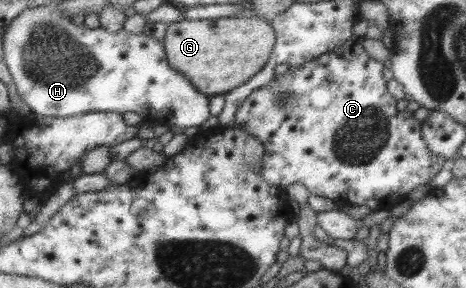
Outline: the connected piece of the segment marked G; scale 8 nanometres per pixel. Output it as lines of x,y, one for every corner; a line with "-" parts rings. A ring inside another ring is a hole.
245,16
217,20
182,20
167,25
163,46
167,64
190,80
195,90
206,96
226,94
260,71
275,44
275,31
264,18

